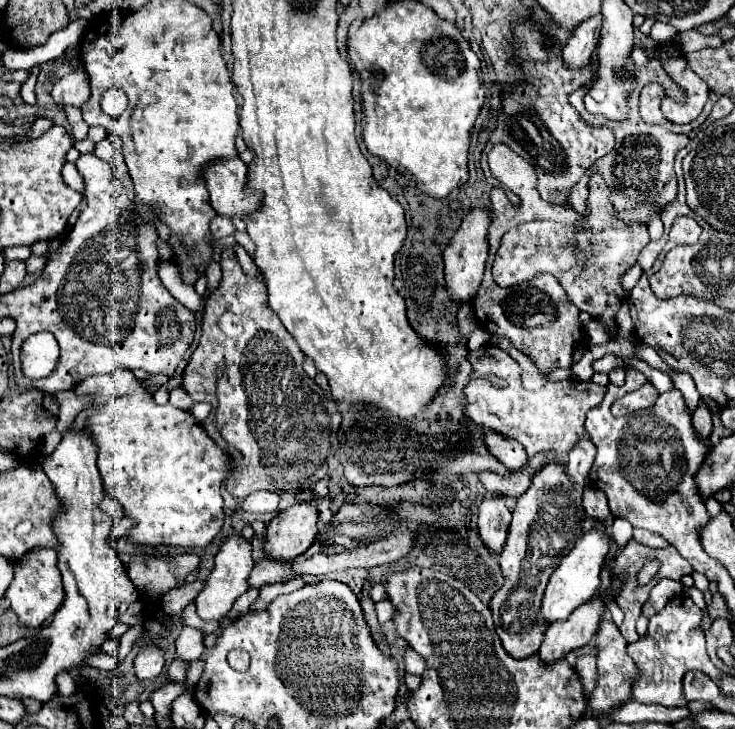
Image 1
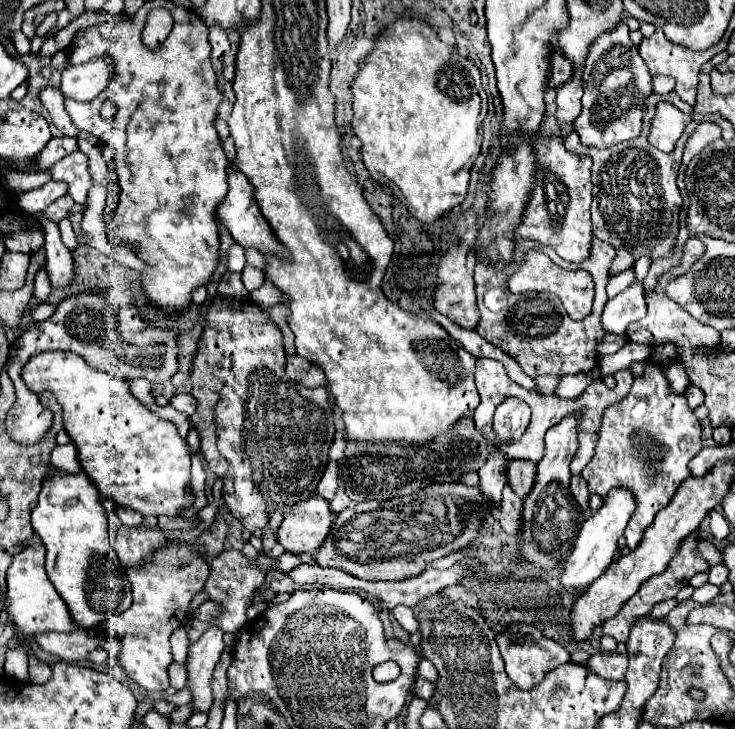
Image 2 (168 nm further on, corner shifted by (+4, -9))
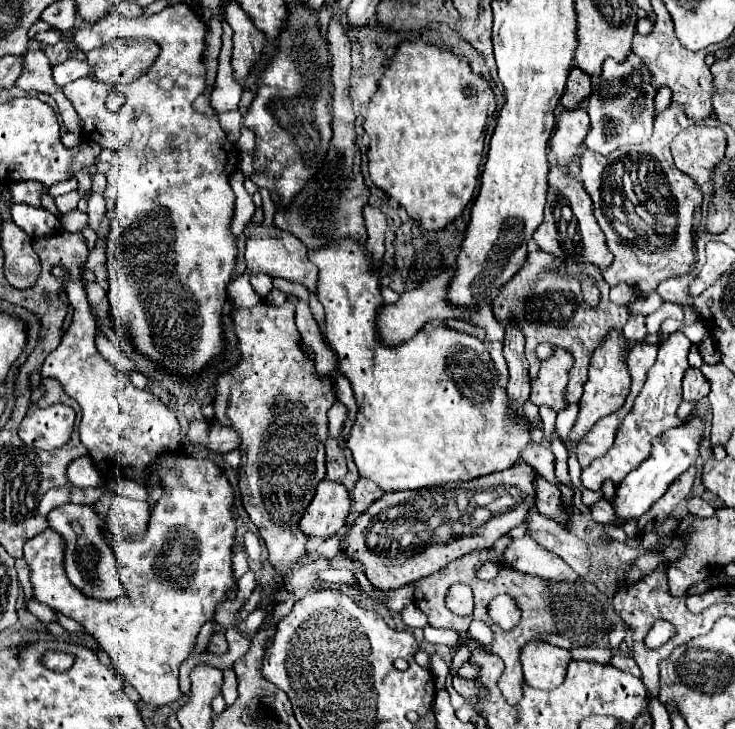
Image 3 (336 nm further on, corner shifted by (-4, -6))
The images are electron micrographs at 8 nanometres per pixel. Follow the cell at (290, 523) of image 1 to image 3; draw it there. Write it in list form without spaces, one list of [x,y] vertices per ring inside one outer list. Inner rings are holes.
[[[321,480],[315,498],[301,518],[301,530],[311,538],[329,538],[345,526],[351,498],[341,482]]]

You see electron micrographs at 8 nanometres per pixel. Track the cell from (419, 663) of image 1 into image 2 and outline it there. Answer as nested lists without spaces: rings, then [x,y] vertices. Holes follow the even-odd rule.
[[[421,659],[419,665],[417,665],[415,675],[421,677],[421,679],[427,679],[427,681],[433,681],[435,679],[435,667],[427,659]]]

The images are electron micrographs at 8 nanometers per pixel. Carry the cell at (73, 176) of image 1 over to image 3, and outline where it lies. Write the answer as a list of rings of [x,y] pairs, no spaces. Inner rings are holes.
[[[69,178],[69,180],[63,180],[63,182],[57,182],[49,188],[49,194],[55,198],[59,194],[67,194],[71,190],[77,190],[77,178]]]

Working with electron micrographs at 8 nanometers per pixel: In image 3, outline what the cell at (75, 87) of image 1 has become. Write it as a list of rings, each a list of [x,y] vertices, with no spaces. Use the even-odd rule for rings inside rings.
[[[113,40],[87,54],[93,76],[109,86],[127,84],[145,74],[157,58],[153,40]]]

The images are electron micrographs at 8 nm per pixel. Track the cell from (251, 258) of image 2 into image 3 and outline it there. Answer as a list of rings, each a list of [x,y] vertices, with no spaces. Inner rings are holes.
[[[311,293],[309,295],[309,306],[311,308],[311,311],[313,313],[313,316],[317,323],[320,325],[324,322],[324,308],[323,305],[318,300],[318,297],[316,294]]]

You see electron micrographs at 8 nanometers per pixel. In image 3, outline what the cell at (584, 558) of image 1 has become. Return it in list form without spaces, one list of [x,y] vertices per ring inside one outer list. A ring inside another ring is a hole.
[[[693,414],[689,420],[685,420],[681,426],[667,430],[665,434],[657,436],[653,440],[653,450],[651,456],[633,472],[627,474],[627,478],[617,486],[617,494],[613,500],[613,508],[619,514],[619,524],[627,522],[629,518],[639,518],[643,512],[647,512],[659,496],[663,496],[673,480],[677,480],[689,466],[695,464],[699,456],[699,444],[705,434],[705,420],[699,414]]]

